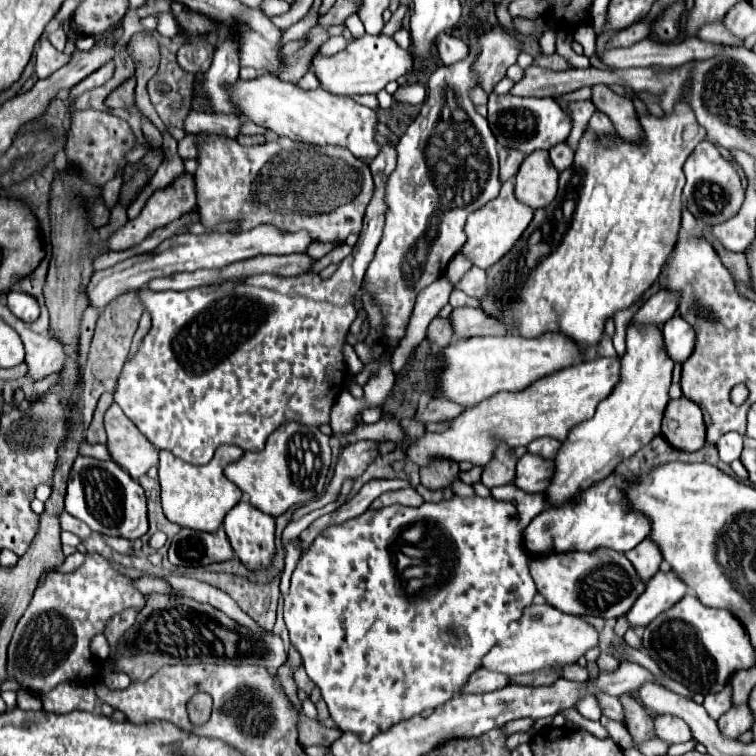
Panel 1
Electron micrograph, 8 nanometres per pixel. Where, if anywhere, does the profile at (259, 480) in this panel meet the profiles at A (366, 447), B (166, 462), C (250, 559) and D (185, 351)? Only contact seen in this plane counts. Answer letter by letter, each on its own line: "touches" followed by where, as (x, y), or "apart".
A: touches (315, 498)
B: touches (231, 480)
C: touches (258, 508)
D: touches (279, 428)

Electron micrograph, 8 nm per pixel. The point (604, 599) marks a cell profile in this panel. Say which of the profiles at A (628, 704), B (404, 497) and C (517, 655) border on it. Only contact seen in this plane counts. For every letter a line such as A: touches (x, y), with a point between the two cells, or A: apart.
A: apart
B: apart
C: touches (561, 610)

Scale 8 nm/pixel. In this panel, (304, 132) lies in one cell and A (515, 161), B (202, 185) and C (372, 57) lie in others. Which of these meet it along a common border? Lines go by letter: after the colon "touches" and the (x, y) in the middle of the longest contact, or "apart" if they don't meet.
A: apart
B: touches (323, 145)
C: touches (333, 92)

